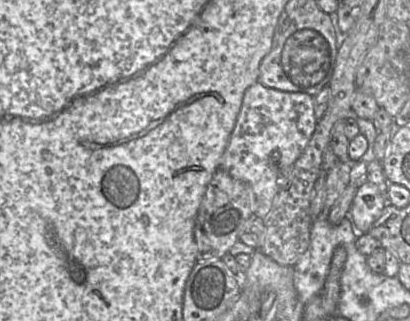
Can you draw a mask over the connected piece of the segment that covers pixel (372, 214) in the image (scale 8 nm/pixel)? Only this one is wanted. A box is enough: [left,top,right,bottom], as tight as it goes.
[348,180,387,233]

